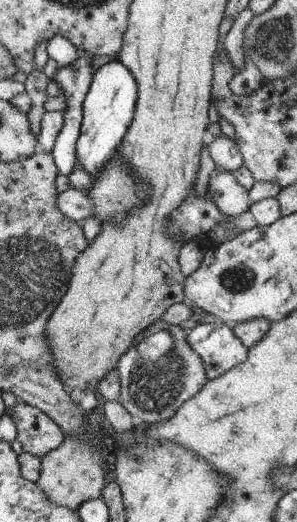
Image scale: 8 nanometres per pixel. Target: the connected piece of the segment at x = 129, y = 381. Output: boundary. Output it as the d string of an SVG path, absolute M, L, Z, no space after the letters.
M187 326L166 329L160 329L150 337L148 331L139 332L115 367L119 383L119 404L135 421L144 424L170 419L178 411L178 407L184 401L190 401L190 397L194 397L208 381L200 357L186 343Z

